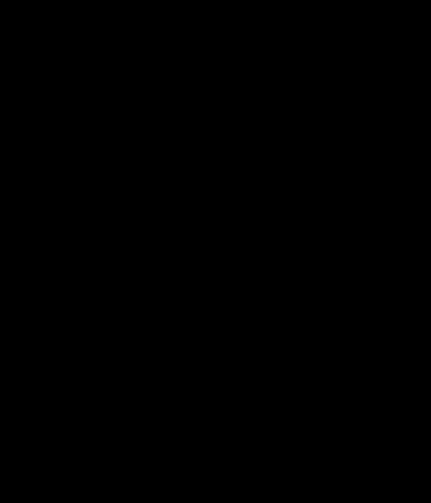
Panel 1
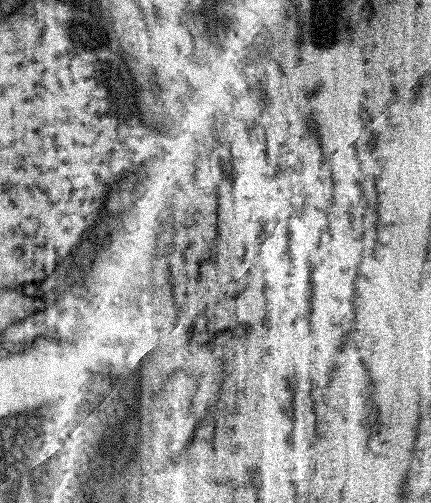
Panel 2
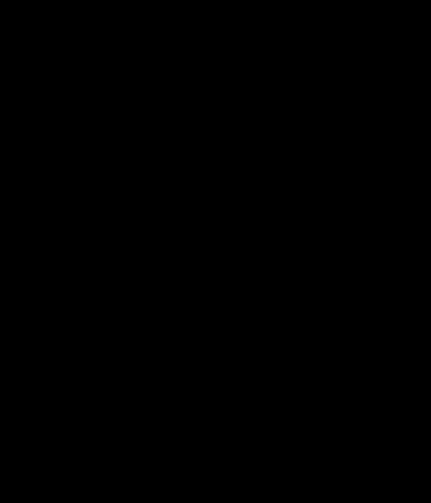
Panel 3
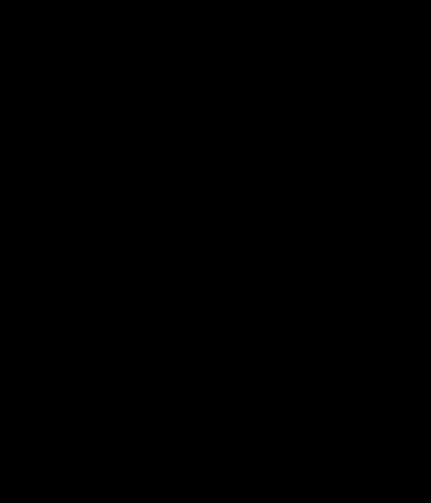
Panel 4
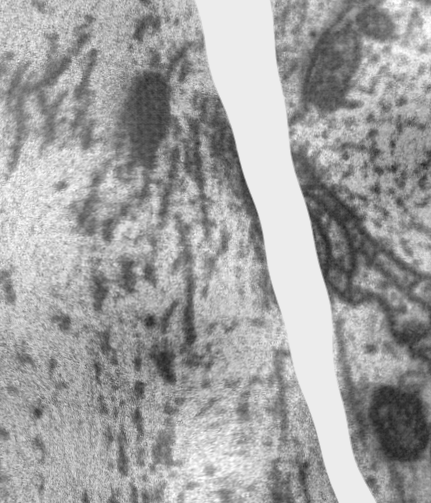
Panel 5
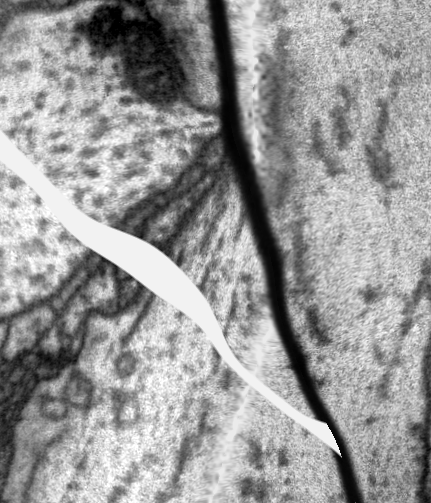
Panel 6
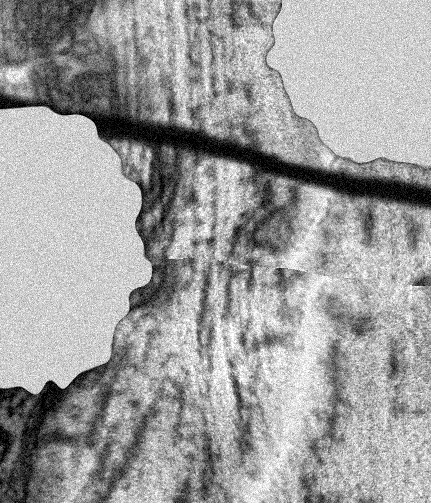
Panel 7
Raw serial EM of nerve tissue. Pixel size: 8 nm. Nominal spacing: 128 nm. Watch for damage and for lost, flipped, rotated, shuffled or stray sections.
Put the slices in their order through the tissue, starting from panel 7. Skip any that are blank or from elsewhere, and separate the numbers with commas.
7, 6, 5, 2

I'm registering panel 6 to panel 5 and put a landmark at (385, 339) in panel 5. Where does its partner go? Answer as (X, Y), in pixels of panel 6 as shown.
(78, 356)

